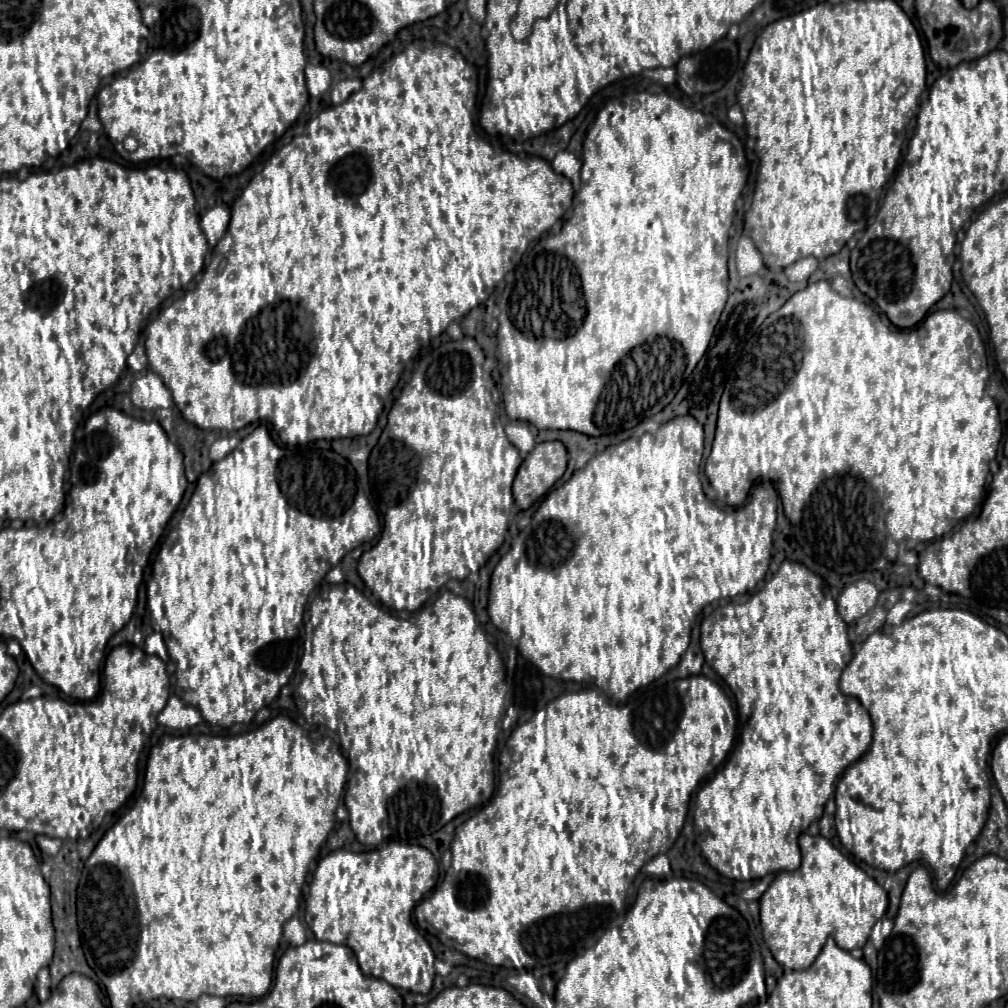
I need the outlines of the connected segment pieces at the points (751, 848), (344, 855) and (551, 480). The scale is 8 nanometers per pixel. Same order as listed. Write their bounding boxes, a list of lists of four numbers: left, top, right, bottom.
[[693,560,872,880],[306,842,439,994],[512,442,566,510]]

